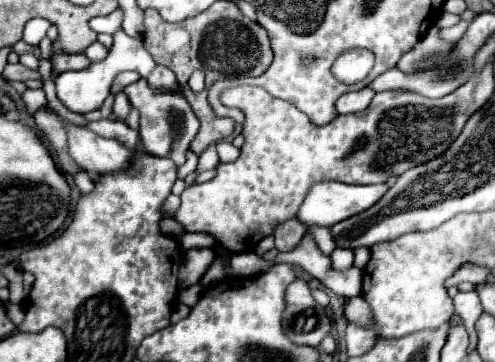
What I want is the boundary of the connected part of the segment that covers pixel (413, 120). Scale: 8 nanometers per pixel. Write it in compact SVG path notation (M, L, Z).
M473 75L465 85L461 85L451 95L445 95L441 99L427 99L419 93L409 91L383 91L375 93L371 105L361 115L339 115L335 121L329 121L327 125L313 125L309 117L299 111L295 105L271 97L261 87L253 85L237 85L231 89L225 89L219 99L225 107L237 107L245 113L243 123L243 137L245 145L241 147L241 155L233 163L219 163L217 175L207 183L197 183L181 193L181 205L175 213L175 221L183 227L183 231L189 233L209 233L217 239L217 243L229 251L229 253L245 253L253 251L255 245L273 235L275 227L295 219L297 211L313 183L319 181L339 181L339 183L351 183L351 185L371 185L371 183L385 183L393 175L401 175L407 169L429 161L431 157L437 157L443 153L451 141L461 133L467 117L475 109L473 91L479 83L479 75Z

